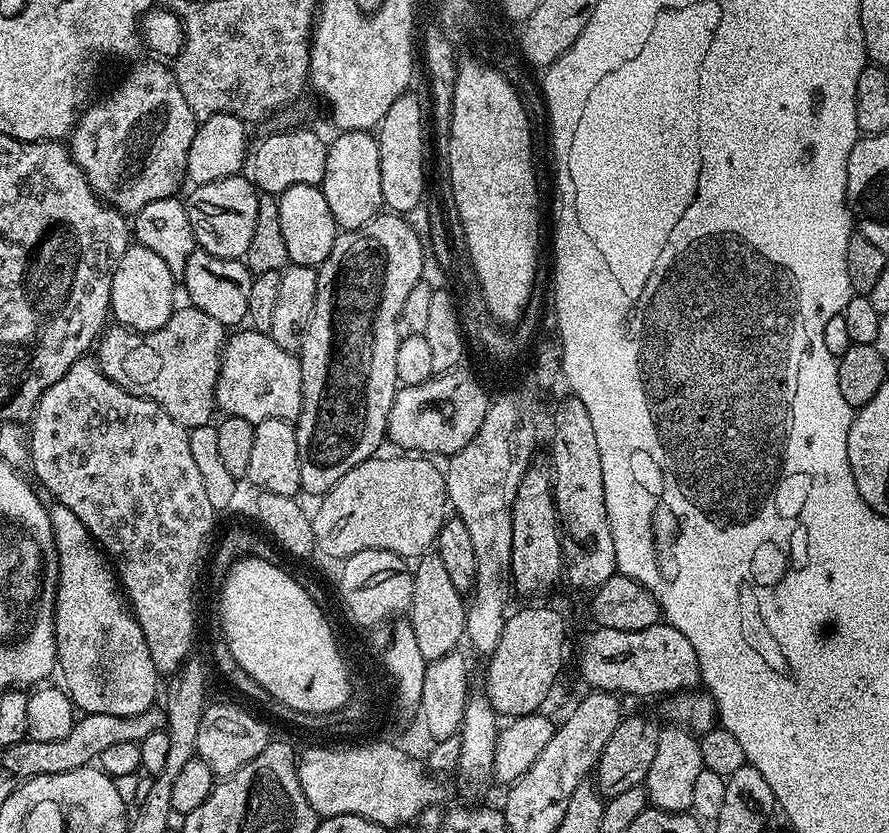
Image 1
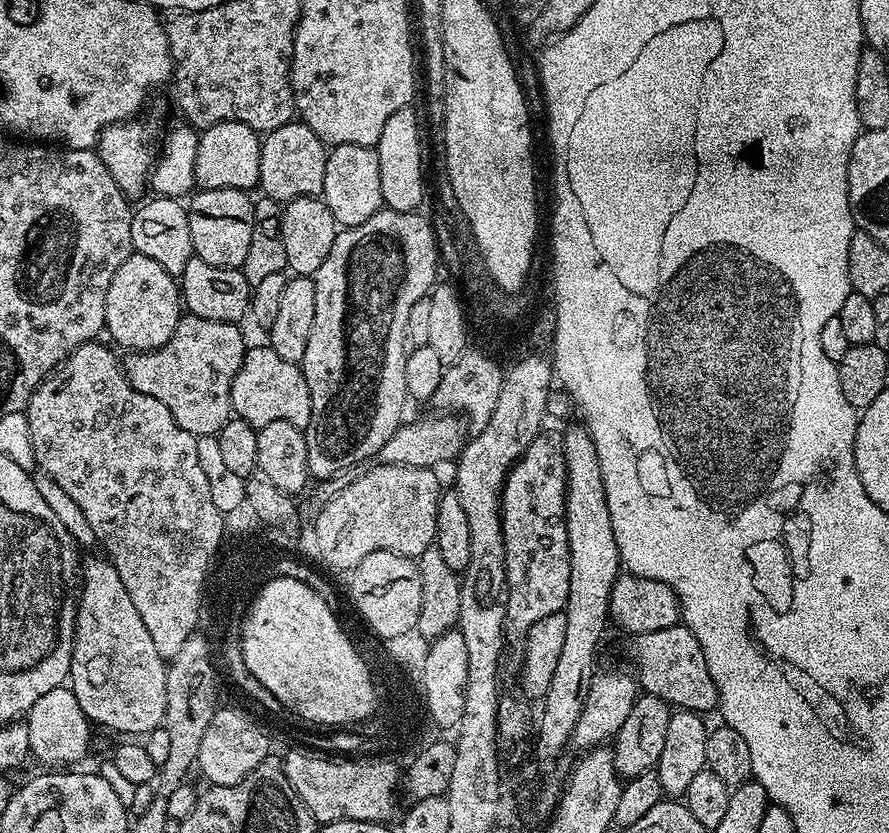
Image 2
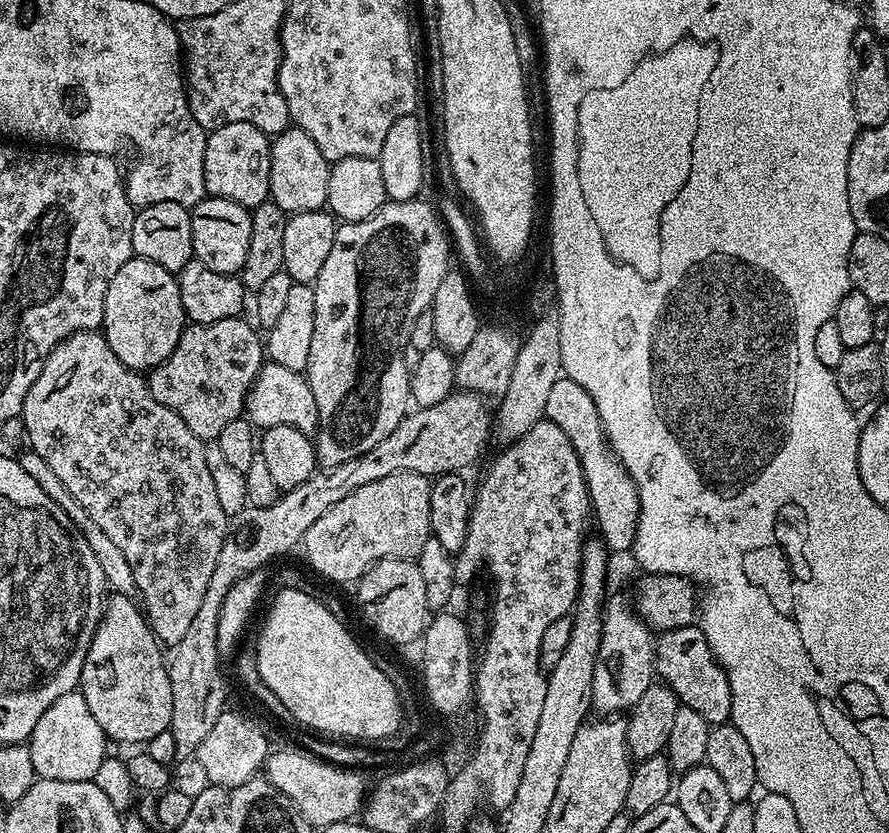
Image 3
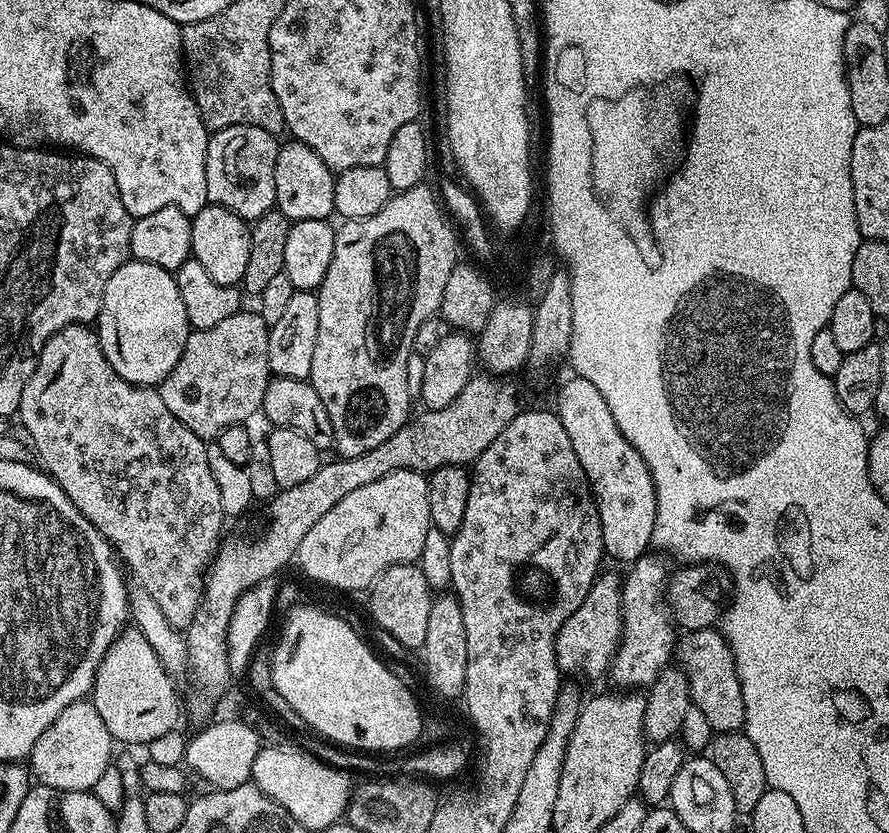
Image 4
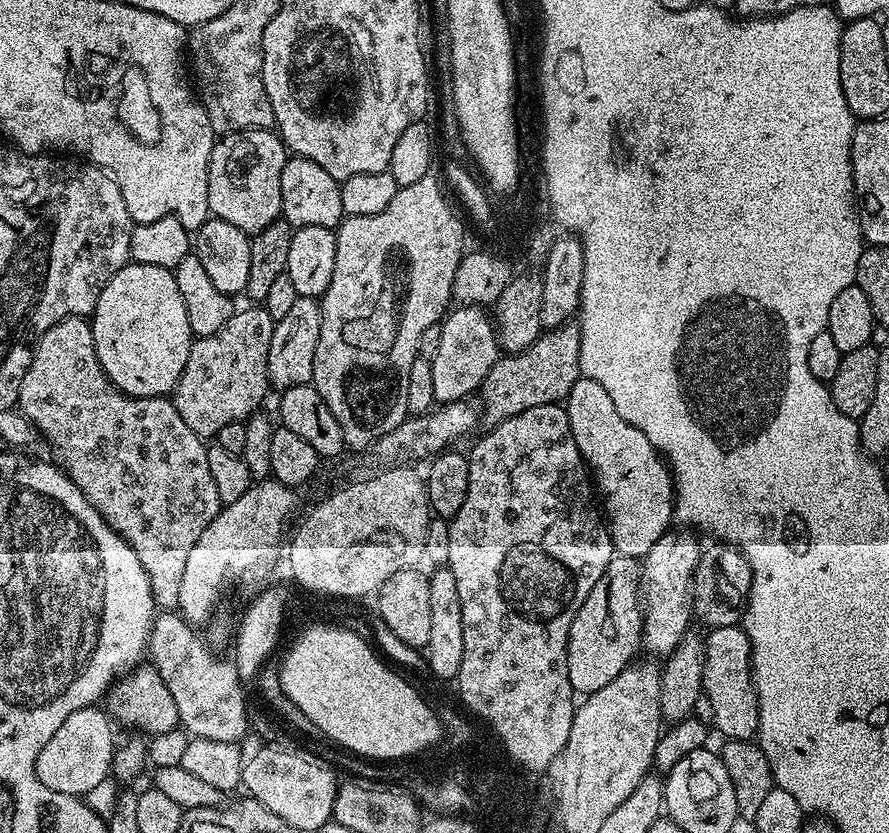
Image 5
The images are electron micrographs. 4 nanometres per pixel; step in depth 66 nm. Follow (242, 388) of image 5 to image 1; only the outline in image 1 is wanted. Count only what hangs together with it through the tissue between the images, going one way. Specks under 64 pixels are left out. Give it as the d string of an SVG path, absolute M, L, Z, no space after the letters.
M180 306L166 326L153 332L109 327L95 345L94 359L102 374L122 386L122 390L160 404L174 422L191 430L209 423L213 419L212 412L217 411L216 383L225 339L226 326L222 322L197 308Z

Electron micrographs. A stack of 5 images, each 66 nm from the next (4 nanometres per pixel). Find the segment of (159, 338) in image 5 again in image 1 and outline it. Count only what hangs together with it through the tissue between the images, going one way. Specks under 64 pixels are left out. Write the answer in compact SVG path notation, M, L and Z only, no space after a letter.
M133 243L122 254L118 266L112 275L112 289L110 290L110 309L117 325L131 328L134 332L153 332L170 319L178 307L176 301L178 292L177 277L170 274L166 262L154 254L154 250L146 250L146 246Z

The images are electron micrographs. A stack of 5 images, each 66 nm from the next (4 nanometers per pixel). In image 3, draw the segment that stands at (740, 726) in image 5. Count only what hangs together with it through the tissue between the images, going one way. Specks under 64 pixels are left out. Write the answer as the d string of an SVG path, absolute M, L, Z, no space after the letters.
M699 626L675 628L669 632L661 632L655 637L656 676L668 685L680 700L683 707L698 710L709 725L727 724L732 719L732 703L730 702L730 682L722 670L722 666L714 658L710 646L706 642L706 634Z

